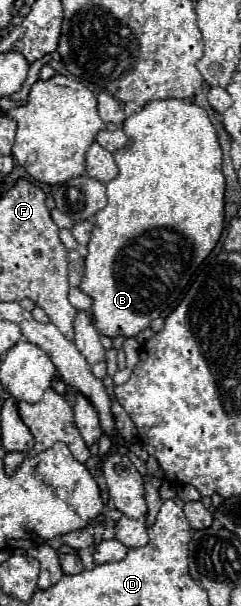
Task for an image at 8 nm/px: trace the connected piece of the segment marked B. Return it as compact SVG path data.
M153 100L141 112L123 122L129 142L113 154L119 174L107 182L107 206L95 214L95 228L85 258L81 292L93 300L93 326L107 338L135 338L151 326L151 320L183 296L191 274L209 256L223 232L223 192L221 148L207 112L187 100Z

